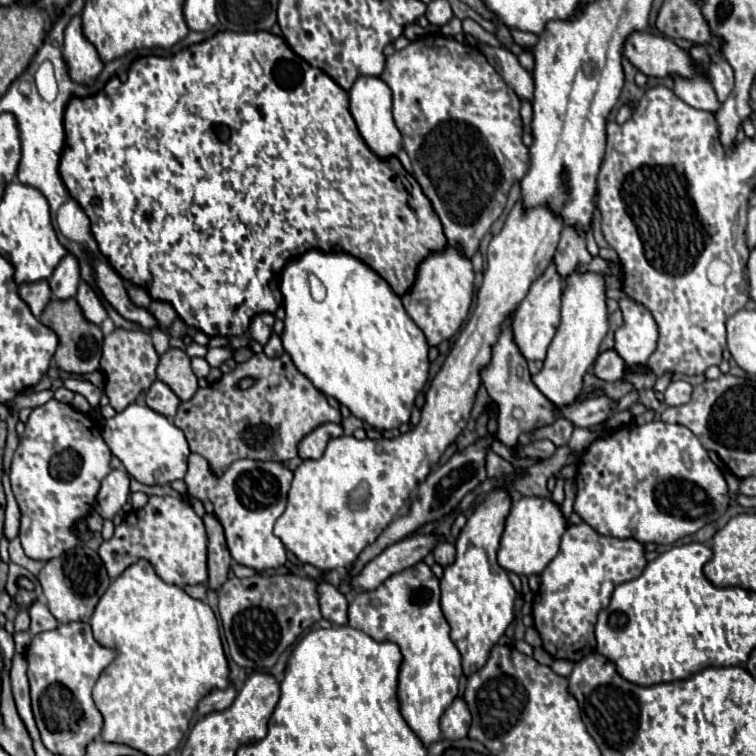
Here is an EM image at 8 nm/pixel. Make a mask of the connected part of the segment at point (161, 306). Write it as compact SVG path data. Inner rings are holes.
M151 301L151 305L149 305L149 311L151 311L151 313L157 317L157 321L159 321L161 329L167 329L167 327L171 327L173 319L177 317L177 313L175 313L173 305L171 305L171 303L165 303L165 301Z

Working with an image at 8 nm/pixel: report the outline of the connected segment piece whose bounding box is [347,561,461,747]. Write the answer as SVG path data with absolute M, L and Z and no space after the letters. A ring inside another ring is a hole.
M421 561L411 569L405 569L401 573L391 575L387 581L383 581L375 591L355 593L349 601L349 625L367 633L375 641L393 641L399 645L403 661L399 669L399 681L397 681L397 697L399 697L399 709L411 731L421 739L425 747L441 739L439 731L439 719L443 711L453 703L457 697L457 685L461 677L461 657L459 649L449 637L449 625L443 617L441 605L439 605L439 579L431 573L431 569Z

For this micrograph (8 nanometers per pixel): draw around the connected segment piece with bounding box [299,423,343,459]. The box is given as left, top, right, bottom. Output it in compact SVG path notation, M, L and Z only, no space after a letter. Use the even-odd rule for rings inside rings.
M323 423L315 431L311 431L301 443L299 443L299 457L301 459L319 459L333 437L341 437L343 427L339 423Z

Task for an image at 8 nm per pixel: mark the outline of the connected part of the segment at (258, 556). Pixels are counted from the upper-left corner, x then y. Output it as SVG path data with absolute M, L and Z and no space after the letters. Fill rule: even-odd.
M191 455L189 471L183 481L187 485L187 493L193 499L199 501L209 499L213 503L213 513L223 525L231 557L239 565L247 565L257 571L269 571L285 565L287 561L285 545L273 533L273 525L285 511L291 479L293 473L289 471L289 467L277 461L239 459L233 461L221 475L215 475L205 457Z

